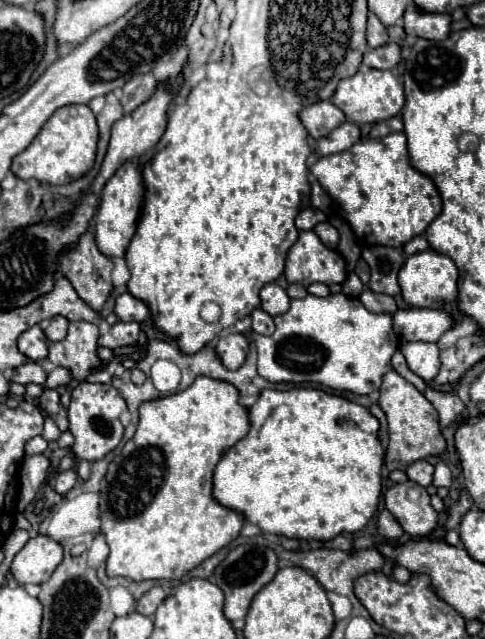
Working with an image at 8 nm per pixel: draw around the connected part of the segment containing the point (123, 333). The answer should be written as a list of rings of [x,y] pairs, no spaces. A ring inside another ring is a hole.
[[[116,322],[106,334],[102,334],[98,338],[98,346],[106,346],[106,348],[122,348],[122,346],[132,346],[136,344],[140,334],[140,326],[138,324],[124,324],[124,322]]]

